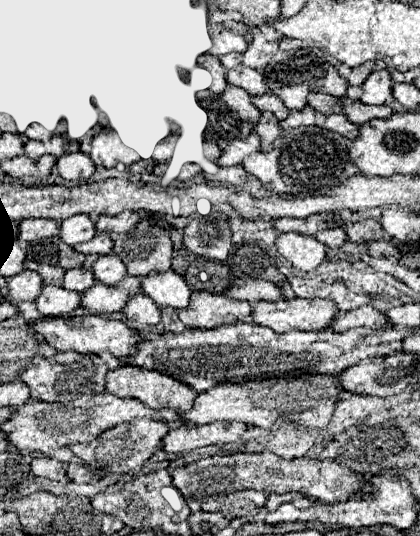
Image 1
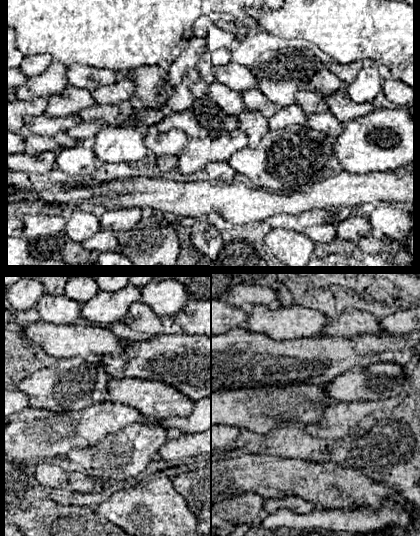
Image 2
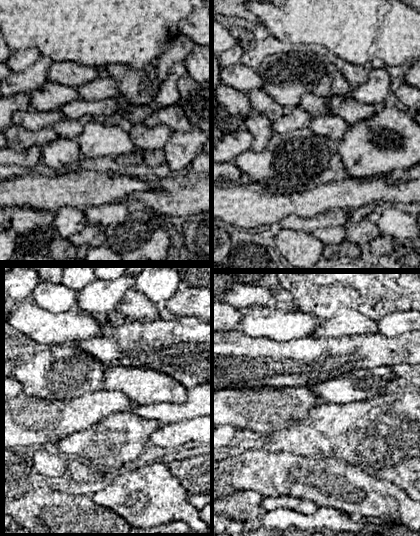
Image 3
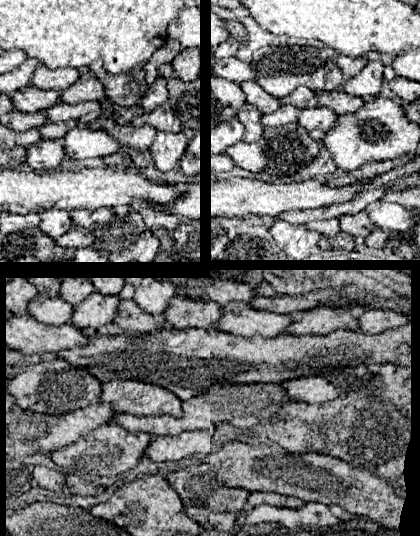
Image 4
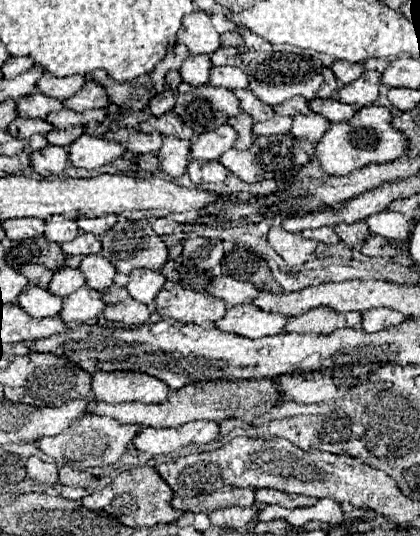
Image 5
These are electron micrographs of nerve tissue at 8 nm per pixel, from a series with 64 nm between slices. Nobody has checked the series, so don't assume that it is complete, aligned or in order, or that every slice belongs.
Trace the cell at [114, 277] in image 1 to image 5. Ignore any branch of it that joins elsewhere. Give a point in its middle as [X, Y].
[99, 274]

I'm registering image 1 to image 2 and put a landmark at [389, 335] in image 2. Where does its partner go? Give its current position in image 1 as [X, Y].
[388, 329]

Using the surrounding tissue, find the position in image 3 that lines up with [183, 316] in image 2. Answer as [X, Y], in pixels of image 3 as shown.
[183, 303]

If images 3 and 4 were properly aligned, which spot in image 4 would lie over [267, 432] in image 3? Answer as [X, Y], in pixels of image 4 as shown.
[254, 428]

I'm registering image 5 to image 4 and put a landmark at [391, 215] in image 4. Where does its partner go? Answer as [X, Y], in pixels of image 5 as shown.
[390, 223]

